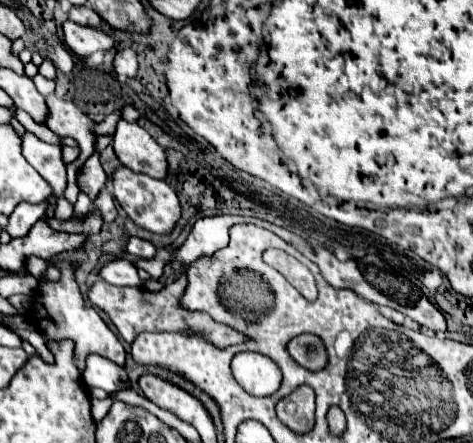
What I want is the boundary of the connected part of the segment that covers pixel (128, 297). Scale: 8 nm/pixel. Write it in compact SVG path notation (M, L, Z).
M180 273L178 279L166 283L166 287L158 293L146 291L146 289L130 289L130 287L116 287L110 285L106 281L98 281L94 283L94 287L90 289L88 297L92 301L92 305L100 307L106 315L110 315L112 323L118 327L120 335L124 337L126 343L134 343L138 333L144 331L190 331L190 333L202 333L206 337L210 337L210 341L214 341L214 345L218 347L228 347L228 345L242 345L248 341L248 337L236 329L230 329L228 325L216 323L212 317L208 317L208 313L204 311L188 311L182 307L180 297L186 289L188 281L186 281L186 273Z

